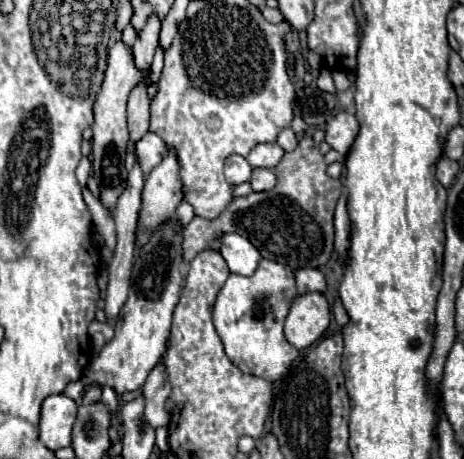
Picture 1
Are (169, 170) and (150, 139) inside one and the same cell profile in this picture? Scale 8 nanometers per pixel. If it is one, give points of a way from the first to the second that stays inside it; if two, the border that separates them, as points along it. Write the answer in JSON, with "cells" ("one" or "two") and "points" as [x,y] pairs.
{"cells":"two","points":[[145,178],[153,171],[153,168],[156,168],[161,163],[161,160],[163,160],[163,158],[166,156],[166,144]]}

